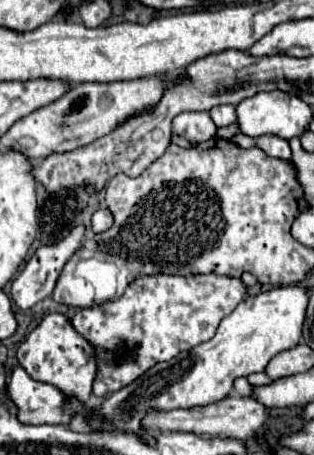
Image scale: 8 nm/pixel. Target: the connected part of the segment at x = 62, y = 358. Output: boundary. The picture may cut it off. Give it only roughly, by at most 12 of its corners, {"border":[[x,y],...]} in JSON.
{"border":[[48,313],[18,347],[32,379],[88,401],[94,347]]}

